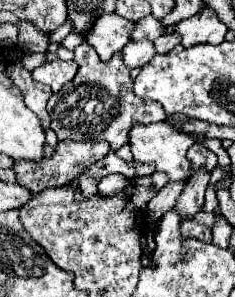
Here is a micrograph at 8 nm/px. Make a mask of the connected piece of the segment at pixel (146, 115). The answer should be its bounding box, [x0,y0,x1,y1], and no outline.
[47,43,167,151]

